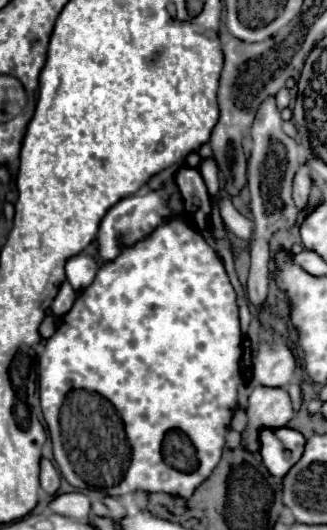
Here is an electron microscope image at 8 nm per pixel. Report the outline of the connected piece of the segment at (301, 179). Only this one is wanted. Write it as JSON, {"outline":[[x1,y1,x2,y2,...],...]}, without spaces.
{"outline":[[303,165,295,177,293,183,293,199,299,211,307,211,307,201,309,201,309,189,311,189,311,177,309,177,309,167]]}

